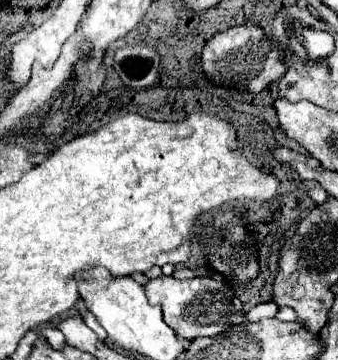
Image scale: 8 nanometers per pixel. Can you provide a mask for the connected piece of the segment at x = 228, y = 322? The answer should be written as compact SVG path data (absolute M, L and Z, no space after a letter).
M159 277L153 279L145 285L145 293L153 303L159 303L165 311L165 321L167 325L183 339L197 339L197 337L215 337L227 327L243 325L245 311L243 303L235 295L235 291L223 281L215 277L197 277L197 279L187 279L179 281L175 277Z

